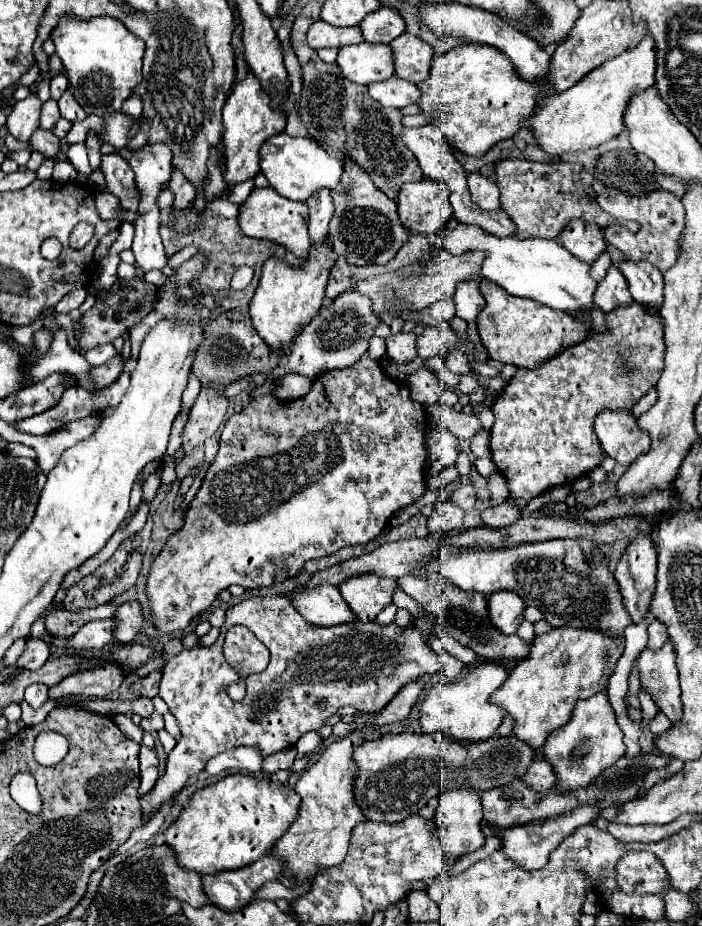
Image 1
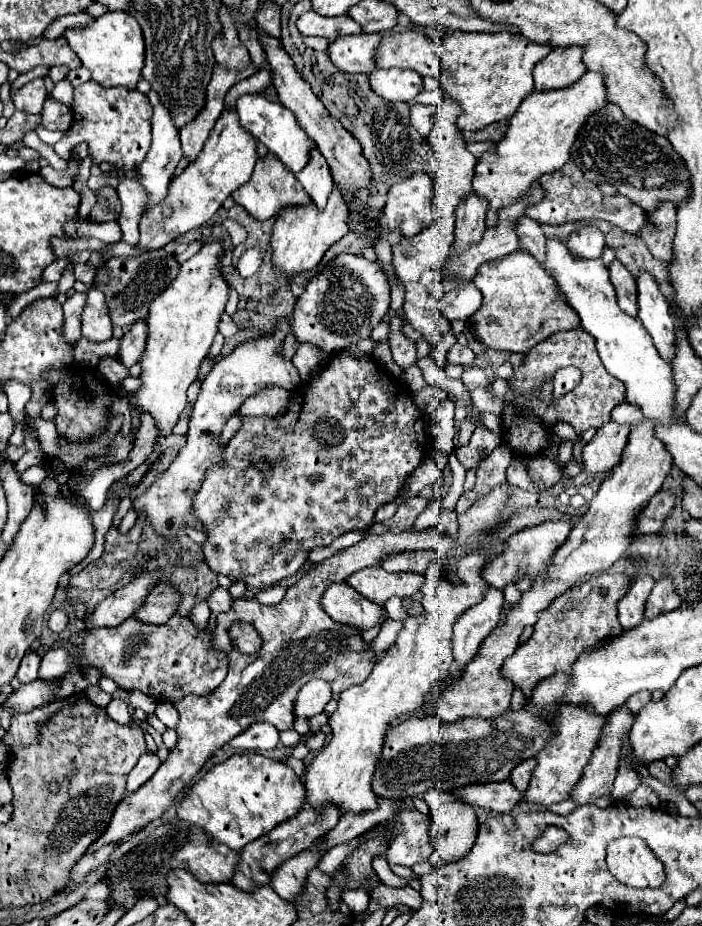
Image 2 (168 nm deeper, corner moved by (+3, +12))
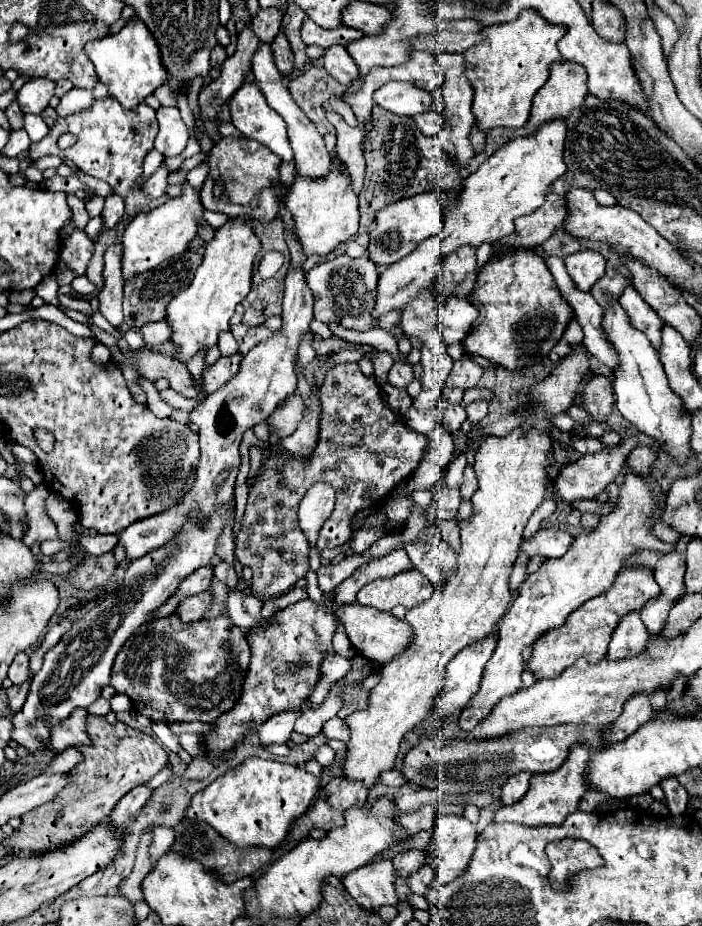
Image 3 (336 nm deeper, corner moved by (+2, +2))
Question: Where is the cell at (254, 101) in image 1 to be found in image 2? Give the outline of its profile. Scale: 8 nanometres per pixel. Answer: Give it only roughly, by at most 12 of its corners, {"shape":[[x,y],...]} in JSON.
{"shape":[[223,110],[139,222],[141,250],[207,224],[249,182],[255,140]]}

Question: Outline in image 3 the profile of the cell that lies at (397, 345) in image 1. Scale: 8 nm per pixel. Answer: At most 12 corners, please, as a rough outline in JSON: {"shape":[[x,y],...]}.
{"shape":[[406,360],[394,362],[388,374],[392,386],[406,388],[414,370]]}

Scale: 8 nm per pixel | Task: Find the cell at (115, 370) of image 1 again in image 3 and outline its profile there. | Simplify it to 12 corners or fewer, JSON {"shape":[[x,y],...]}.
{"shape":[[166,320],[140,328],[148,348],[160,346],[170,338]]}

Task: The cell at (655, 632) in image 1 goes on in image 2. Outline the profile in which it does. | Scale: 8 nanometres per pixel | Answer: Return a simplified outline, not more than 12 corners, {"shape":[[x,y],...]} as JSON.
{"shape":[[669,576],[655,580],[647,598],[645,618],[679,608],[677,594]]}

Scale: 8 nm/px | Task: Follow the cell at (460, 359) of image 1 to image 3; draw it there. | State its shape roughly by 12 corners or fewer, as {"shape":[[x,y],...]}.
{"shape":[[470,356],[454,362],[446,386],[472,388],[482,376]]}

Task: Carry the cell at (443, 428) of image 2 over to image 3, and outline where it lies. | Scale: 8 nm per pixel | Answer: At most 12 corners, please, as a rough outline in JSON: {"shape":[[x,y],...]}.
{"shape":[[452,404],[444,410],[442,426],[460,430],[466,420],[464,406]]}

